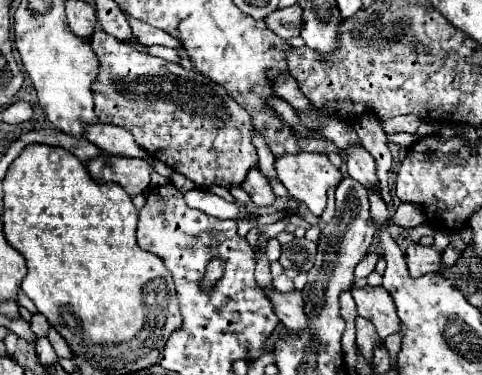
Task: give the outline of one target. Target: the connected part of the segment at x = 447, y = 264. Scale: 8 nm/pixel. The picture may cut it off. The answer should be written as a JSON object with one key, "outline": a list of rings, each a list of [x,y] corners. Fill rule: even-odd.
{"outline":[[[449,245],[442,253],[442,270],[439,272],[441,273],[444,268],[450,268],[451,266],[453,266],[456,261],[458,260],[458,258],[460,257],[461,252],[459,250],[457,250],[454,245]]]}

